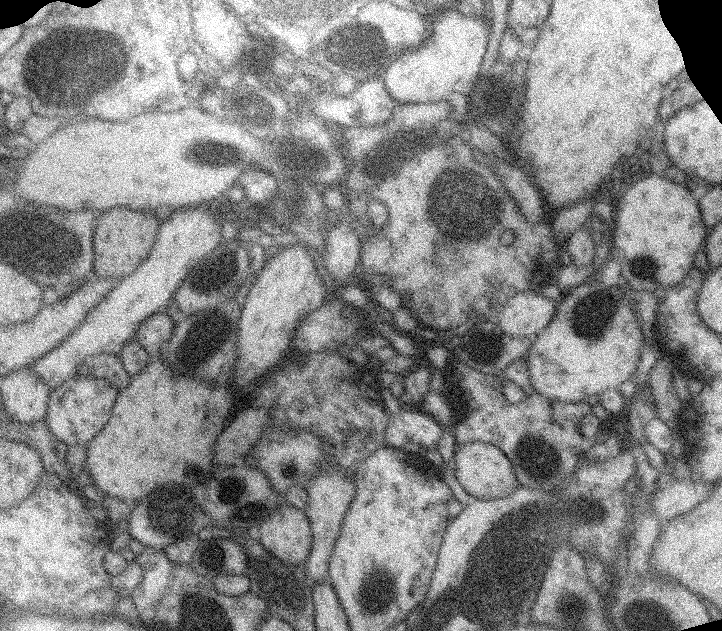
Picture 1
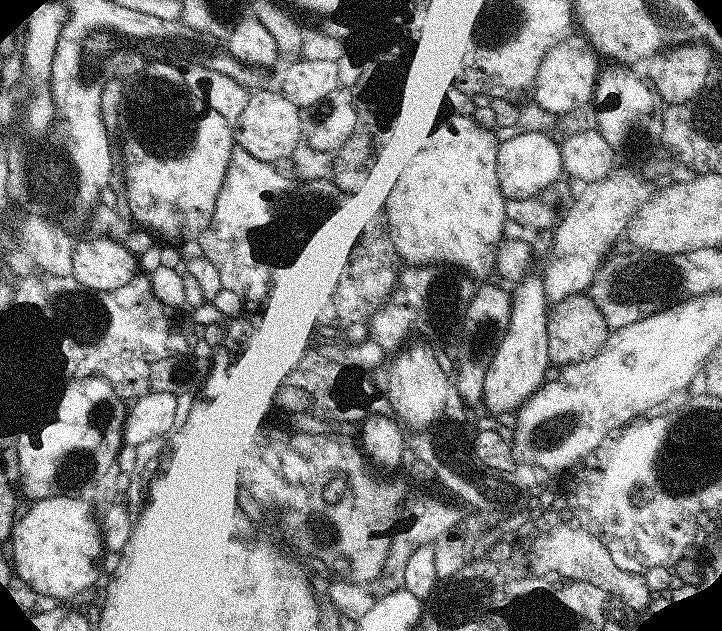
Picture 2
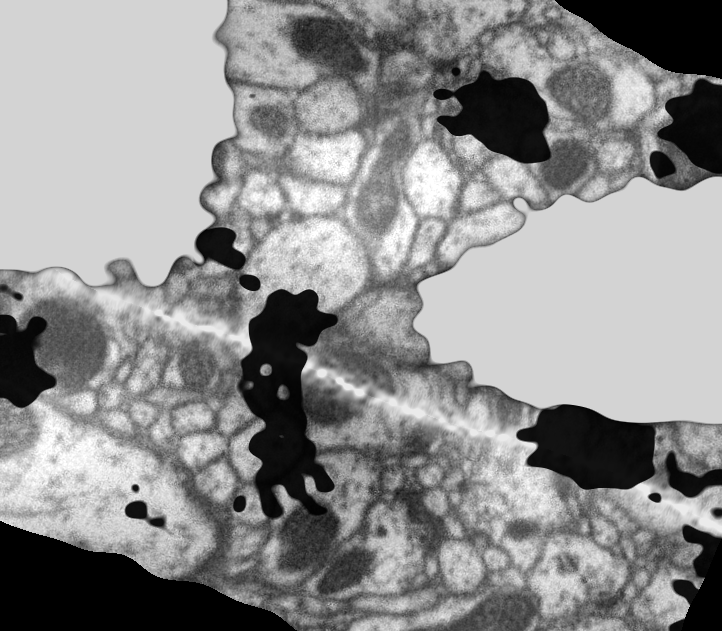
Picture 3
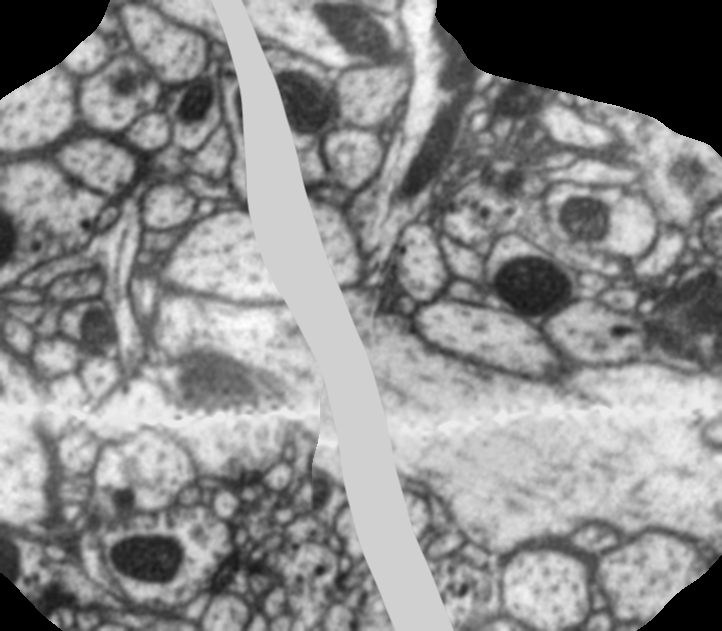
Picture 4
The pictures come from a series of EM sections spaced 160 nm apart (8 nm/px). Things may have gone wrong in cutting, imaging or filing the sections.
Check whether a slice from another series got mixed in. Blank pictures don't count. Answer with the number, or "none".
none

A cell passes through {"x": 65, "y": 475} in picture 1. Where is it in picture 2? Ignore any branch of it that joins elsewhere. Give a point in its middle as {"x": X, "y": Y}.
{"x": 534, "y": 117}

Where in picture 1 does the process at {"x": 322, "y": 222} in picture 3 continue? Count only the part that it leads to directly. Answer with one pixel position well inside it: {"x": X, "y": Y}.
{"x": 160, "y": 429}

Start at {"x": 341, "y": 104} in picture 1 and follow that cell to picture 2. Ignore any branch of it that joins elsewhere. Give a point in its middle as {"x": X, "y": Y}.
{"x": 419, "y": 575}

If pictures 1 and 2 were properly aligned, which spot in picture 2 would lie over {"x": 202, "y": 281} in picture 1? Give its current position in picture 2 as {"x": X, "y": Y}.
{"x": 481, "y": 325}

